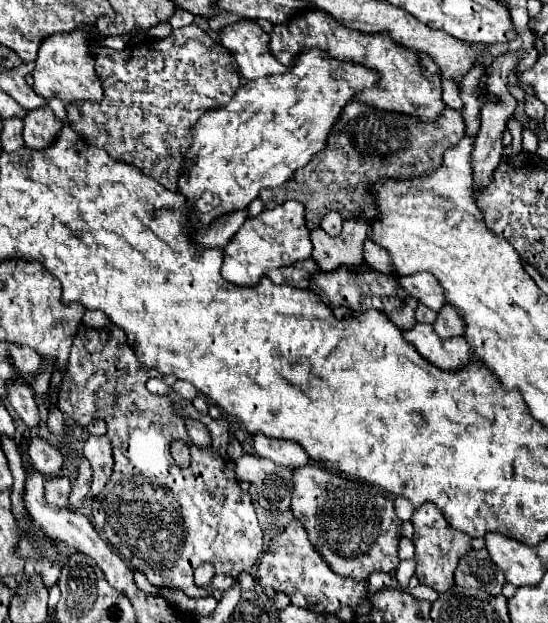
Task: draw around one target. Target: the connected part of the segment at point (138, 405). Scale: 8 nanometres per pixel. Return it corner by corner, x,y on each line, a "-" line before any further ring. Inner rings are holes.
110,323
106,329
96,331
88,329
86,325
80,325
66,365
66,377
60,385
58,405
60,411
74,419
80,427
86,427
94,419
102,419
108,427
106,437
110,439
114,453
114,471
104,491
98,497
94,497
92,505
94,527
102,531
104,539
114,545
114,549
120,553
120,557
124,557
124,561
130,563
130,567
146,573
152,585
178,587
190,597
208,597
216,589
220,591
230,589
232,585
238,583
240,573
250,573
254,569
260,555
264,553
262,529
258,525
250,495
242,491
238,485
238,479
234,475
234,461
226,453
228,441
232,439
226,419
224,417
212,419
210,415
198,413
190,401
184,401
174,391
168,395
152,395
146,389
146,381
150,379
150,375
160,373
156,373
156,369
144,369
136,361
136,355
132,353
132,347
128,345
126,335
120,327
-
174,405
180,405
190,419
198,419
206,425
206,429
212,435
212,447
200,449
192,445
186,433
186,423
176,413
-
176,439
190,445
192,463
186,469
178,467
170,455
170,443
-
200,563
212,563
216,569
216,577
208,587
194,585
192,573

